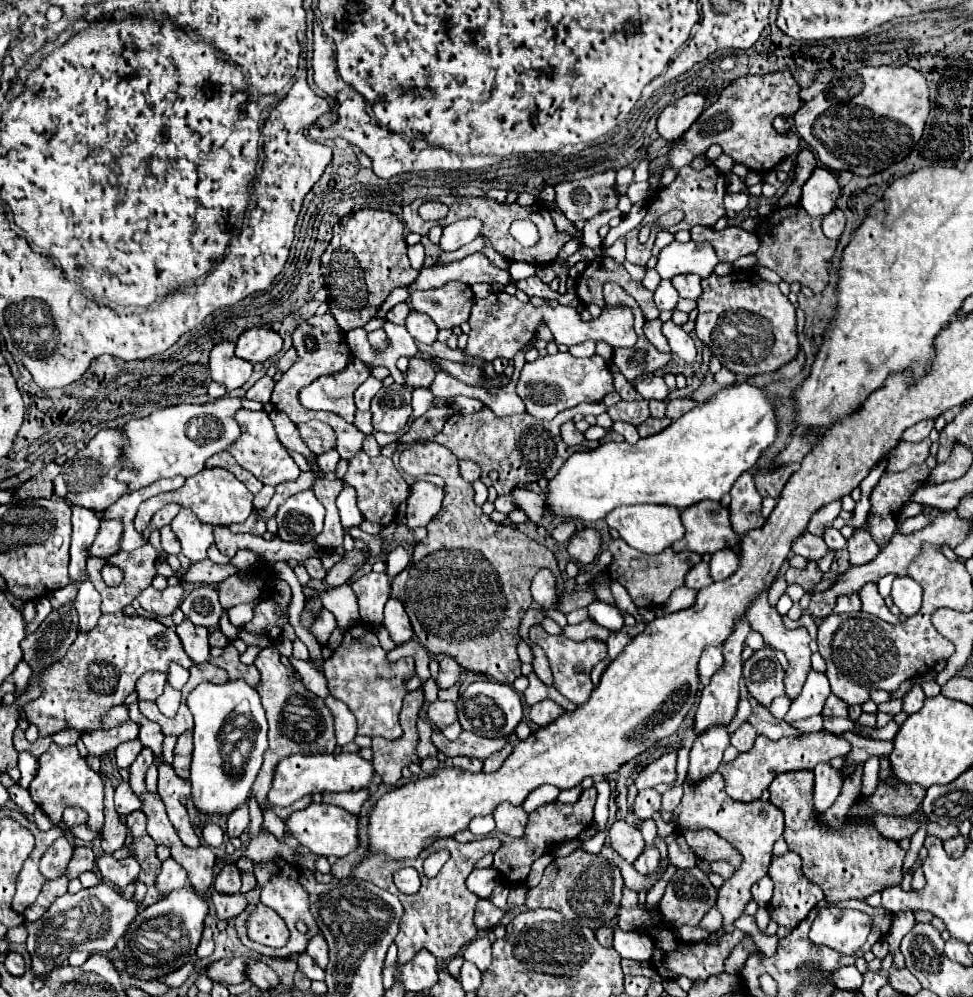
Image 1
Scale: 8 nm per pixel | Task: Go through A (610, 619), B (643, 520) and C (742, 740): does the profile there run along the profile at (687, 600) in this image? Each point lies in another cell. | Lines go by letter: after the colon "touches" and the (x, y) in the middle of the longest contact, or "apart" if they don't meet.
A: apart
B: apart
C: apart

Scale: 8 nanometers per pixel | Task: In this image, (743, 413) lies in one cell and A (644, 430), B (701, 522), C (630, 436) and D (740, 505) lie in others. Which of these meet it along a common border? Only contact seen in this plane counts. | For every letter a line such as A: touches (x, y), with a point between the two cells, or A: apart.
A: touches (657, 432)
B: touches (698, 502)
C: touches (631, 442)
D: touches (737, 478)

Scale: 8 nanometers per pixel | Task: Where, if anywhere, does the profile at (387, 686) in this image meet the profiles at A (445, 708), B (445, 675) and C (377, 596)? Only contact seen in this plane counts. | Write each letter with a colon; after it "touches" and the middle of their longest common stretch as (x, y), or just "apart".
A: apart
B: apart
C: touches (368, 625)

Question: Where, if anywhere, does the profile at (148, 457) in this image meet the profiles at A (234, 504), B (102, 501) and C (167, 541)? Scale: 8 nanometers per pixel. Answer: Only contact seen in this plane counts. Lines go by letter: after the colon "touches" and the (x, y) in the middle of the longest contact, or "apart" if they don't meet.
A: touches (196, 473)
B: touches (122, 461)
C: apart

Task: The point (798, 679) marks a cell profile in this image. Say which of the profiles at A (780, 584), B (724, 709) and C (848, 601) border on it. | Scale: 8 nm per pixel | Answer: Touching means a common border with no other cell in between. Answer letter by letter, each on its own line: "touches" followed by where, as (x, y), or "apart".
A: touches (768, 599)
B: touches (748, 622)
C: apart

